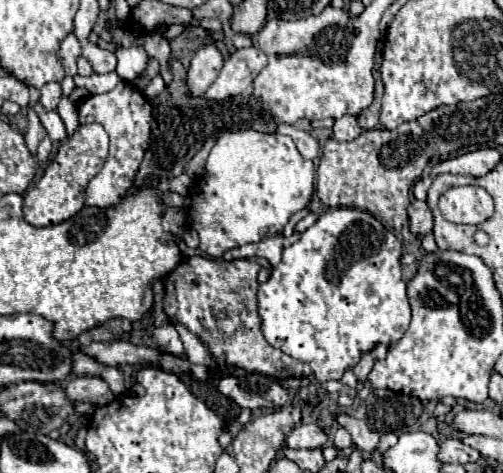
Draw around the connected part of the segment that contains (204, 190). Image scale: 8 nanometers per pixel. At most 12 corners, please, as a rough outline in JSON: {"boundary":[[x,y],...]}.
{"boundary":[[222,134],[188,200],[200,250],[260,242],[308,206],[290,136]]}

